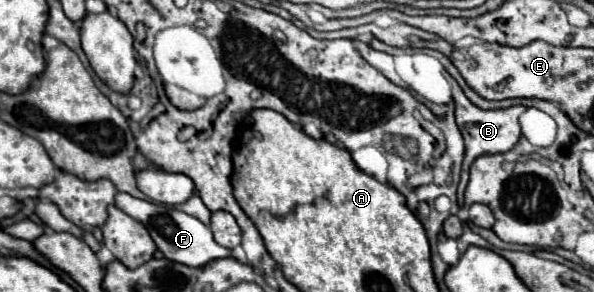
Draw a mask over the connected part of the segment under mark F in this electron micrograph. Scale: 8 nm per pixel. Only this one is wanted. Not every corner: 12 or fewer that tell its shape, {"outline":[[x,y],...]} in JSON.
{"outline":[[117,192],[115,206],[149,230],[163,256],[201,268],[231,256],[209,226]]}

